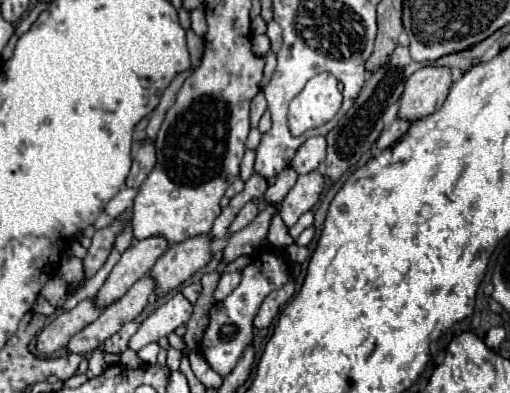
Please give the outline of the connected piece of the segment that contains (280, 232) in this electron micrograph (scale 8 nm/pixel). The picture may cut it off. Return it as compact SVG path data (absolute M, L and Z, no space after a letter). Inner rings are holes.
M274 218L270 224L270 232L268 232L268 240L276 246L276 248L288 248L290 244L294 244L294 238L288 234L288 228L284 226L284 222L280 218Z

